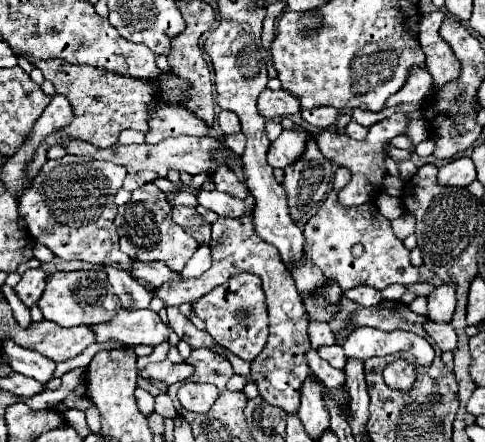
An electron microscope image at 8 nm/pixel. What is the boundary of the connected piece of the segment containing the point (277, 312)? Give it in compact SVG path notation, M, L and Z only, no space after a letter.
M245 215L245 219L219 217L213 223L213 239L211 239L209 247L211 247L211 255L213 255L213 265L203 277L167 281L159 289L155 289L155 295L161 297L165 305L179 307L181 303L197 301L199 297L209 293L213 287L223 285L229 277L237 275L239 271L259 275L263 279L263 291L267 295L267 307L269 307L269 339L267 339L267 345L261 351L261 355L257 355L251 361L251 379L257 385L259 395L269 405L279 407L289 415L297 415L299 389L301 389L301 383L311 373L309 365L305 363L305 351L309 351L311 345L309 345L309 337L307 337L309 321L305 319L305 307L301 307L301 297L297 293L291 273L287 271L285 263L281 263L277 249L273 245L265 243L253 231L251 215Z

